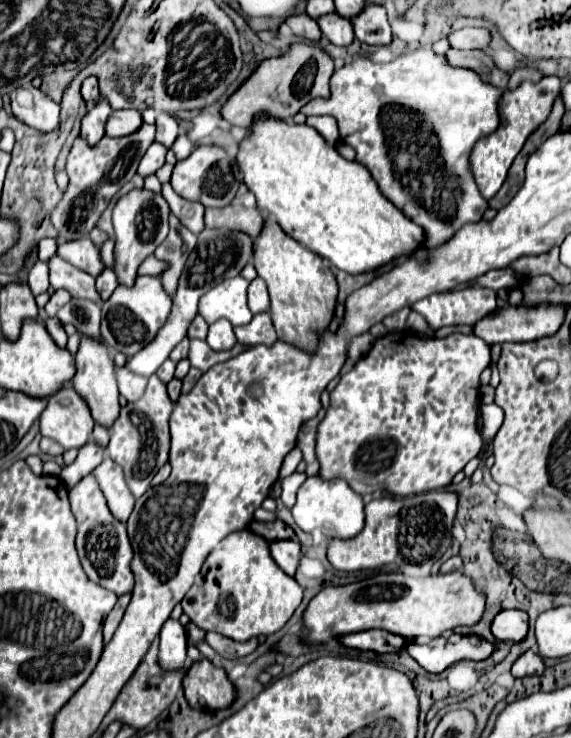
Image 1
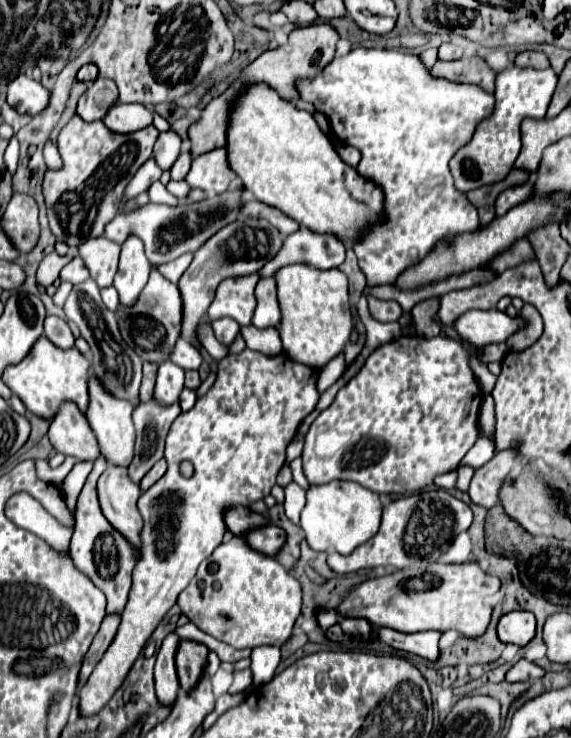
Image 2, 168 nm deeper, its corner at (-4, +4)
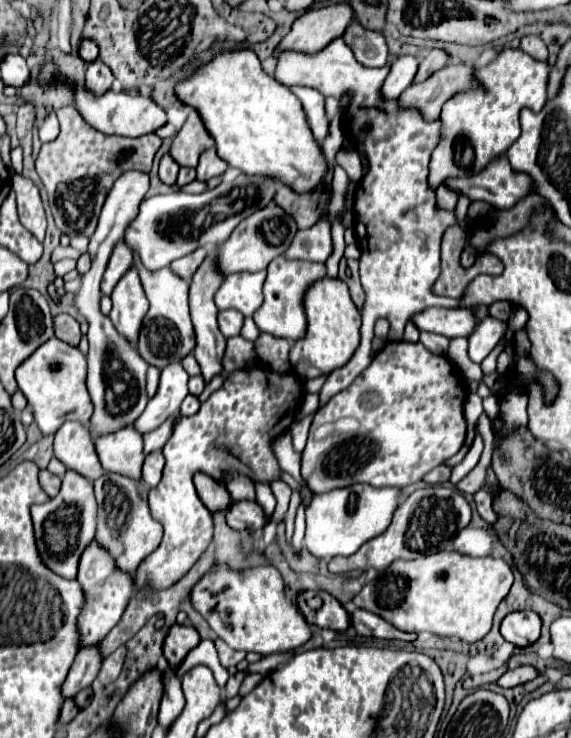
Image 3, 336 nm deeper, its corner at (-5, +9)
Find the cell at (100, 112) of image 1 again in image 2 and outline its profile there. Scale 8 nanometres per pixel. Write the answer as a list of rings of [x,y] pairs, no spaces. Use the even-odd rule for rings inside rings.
[[[96,77],[88,83],[86,93],[78,101],[78,115],[86,121],[98,121],[118,101],[118,89],[112,79]]]

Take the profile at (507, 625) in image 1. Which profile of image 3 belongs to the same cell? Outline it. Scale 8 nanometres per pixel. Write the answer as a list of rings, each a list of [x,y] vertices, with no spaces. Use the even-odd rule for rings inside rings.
[[[527,610],[513,612],[505,616],[501,622],[501,636],[519,648],[533,644],[539,638],[539,632],[541,632],[541,618]]]

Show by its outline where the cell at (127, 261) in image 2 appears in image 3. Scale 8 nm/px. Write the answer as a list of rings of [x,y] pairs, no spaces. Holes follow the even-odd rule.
[[[131,266],[129,274],[125,274],[125,278],[121,278],[121,282],[115,286],[111,300],[113,300],[113,310],[109,318],[129,342],[135,342],[137,332],[141,328],[141,320],[149,310],[149,302],[145,298],[143,284],[135,266]]]

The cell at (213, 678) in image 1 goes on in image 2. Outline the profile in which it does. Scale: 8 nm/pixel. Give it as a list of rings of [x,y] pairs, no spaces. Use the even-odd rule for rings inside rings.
[[[180,641],[180,647],[176,649],[176,673],[180,679],[180,687],[184,691],[190,691],[194,683],[202,677],[202,669],[206,663],[206,647],[196,641]]]

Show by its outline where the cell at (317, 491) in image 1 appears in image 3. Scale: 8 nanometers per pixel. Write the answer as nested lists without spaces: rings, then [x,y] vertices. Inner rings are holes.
[[[365,484],[329,490],[325,494],[313,494],[309,506],[305,508],[305,548],[313,556],[325,560],[331,560],[333,556],[351,556],[361,548],[361,544],[385,532],[397,508],[397,496],[397,488],[375,488]]]

